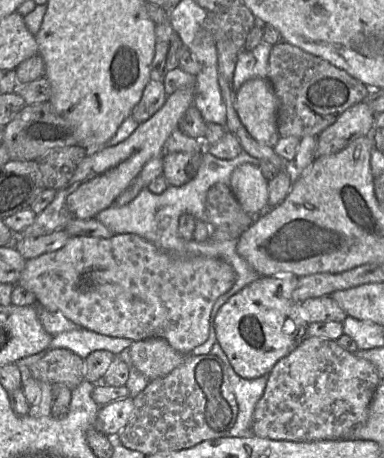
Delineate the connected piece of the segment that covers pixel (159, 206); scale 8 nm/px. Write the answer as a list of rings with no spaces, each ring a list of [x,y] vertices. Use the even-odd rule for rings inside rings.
[[[203,144],[202,160],[197,174],[186,184],[182,186],[169,185],[167,189],[161,194],[154,194],[147,187],[145,187],[128,204],[120,207],[109,207],[100,211],[95,216],[96,220],[101,222],[115,234],[135,234],[150,241],[161,250],[164,250],[170,254],[175,254],[178,256],[200,256],[217,258],[224,260],[232,266],[235,272],[235,283],[226,294],[224,294],[221,298],[218,298],[215,302],[210,316],[209,338],[203,344],[195,347],[191,351],[192,355],[207,355],[211,352],[213,345],[217,342],[214,319],[220,307],[232,295],[240,291],[242,288],[260,276],[238,254],[236,250],[237,240],[215,241],[208,239],[203,242],[196,242],[194,240],[186,241],[180,236],[178,232],[179,218],[182,214],[185,213],[193,215],[197,221],[200,220],[208,223],[206,196],[208,190],[212,186],[218,183],[230,185],[231,175],[238,166],[243,163],[250,163],[258,166],[260,162],[259,159],[250,156],[244,150],[234,159],[219,159],[213,156],[205,146],[206,145]]]

